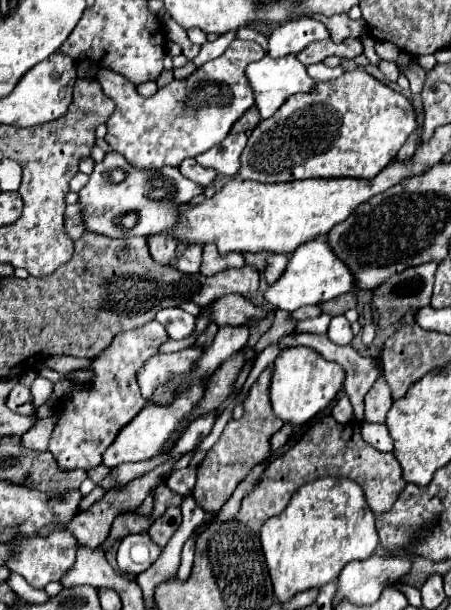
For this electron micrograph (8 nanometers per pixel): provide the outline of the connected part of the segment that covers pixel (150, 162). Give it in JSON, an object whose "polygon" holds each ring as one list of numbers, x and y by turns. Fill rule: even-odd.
{"polygon":[[235,38,219,58,197,68,187,80,173,80,163,90,157,90,157,94,151,98,139,96,135,86,121,74,99,70,97,82,115,102,115,112,107,120,109,132,105,142,139,170,179,166,179,162,185,158,207,152,219,144,229,134,235,120,239,120,243,112,253,106,251,88,245,78,245,66,263,56,265,52,257,42]]}

